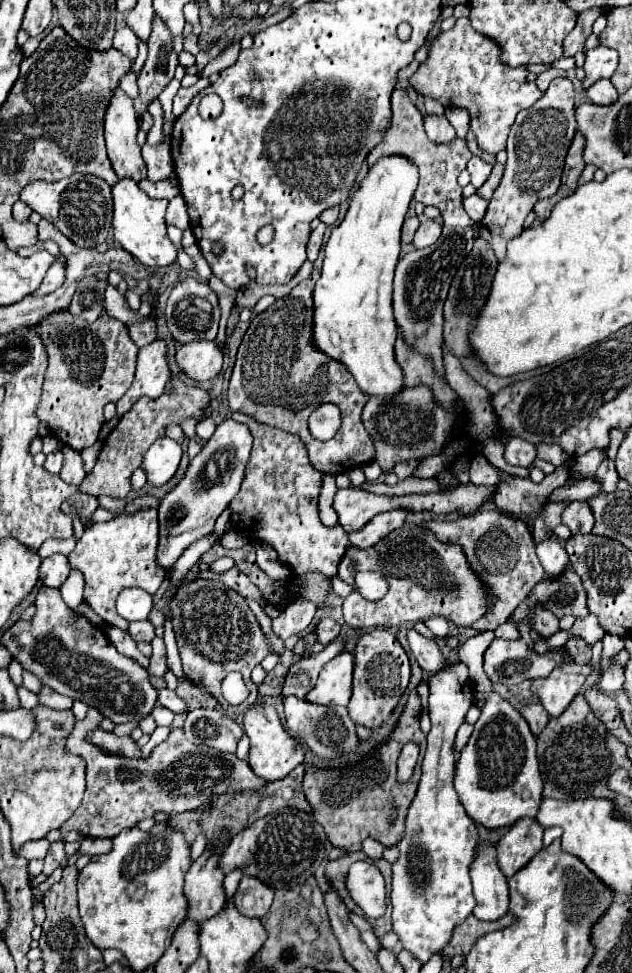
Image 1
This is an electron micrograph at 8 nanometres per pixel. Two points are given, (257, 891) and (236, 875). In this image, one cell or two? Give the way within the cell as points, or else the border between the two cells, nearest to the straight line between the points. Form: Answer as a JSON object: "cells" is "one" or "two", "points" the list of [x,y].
{"cells":"two","points":[[233,899],[243,876]]}

